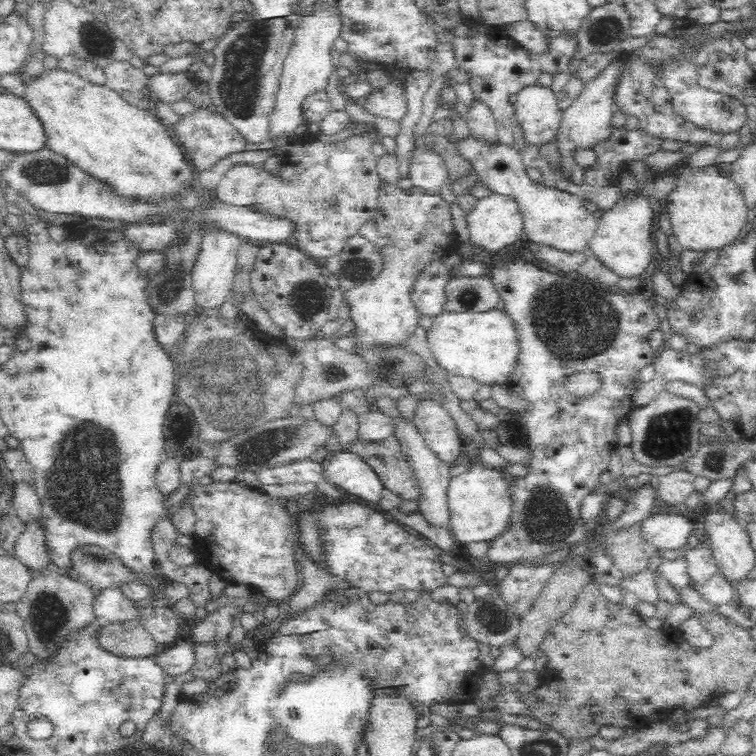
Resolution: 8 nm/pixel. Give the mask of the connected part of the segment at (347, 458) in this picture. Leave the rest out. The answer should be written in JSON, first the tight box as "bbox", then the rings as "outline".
{"bbox":[322,449,385,502],"outline":[[[340,449],[329,453],[322,466],[324,476],[340,491],[350,492],[368,502],[380,500],[385,486],[378,473],[357,454]]]}

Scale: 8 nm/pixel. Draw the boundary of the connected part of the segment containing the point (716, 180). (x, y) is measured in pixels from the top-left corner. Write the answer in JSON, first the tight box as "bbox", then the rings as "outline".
{"bbox":[667,162,748,252],"outline":[[[686,162],[670,171],[674,177],[673,190],[667,195],[668,218],[682,250],[704,252],[721,249],[734,242],[746,223],[748,210],[744,205],[739,186],[716,164],[691,168]]]}

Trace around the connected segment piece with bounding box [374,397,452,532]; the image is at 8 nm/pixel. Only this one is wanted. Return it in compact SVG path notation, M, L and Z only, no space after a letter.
M382 397L374 403L377 403L378 410L381 410L384 414L395 414L395 416L398 416L397 420L399 420L399 423L397 424L395 436L399 438L399 441L401 442L404 456L408 461L408 464L412 467L416 483L418 483L419 491L416 498L419 506L418 511L424 515L426 520L430 521L430 524L452 532L449 507L450 500L447 491L451 479L451 474L449 473L450 466L438 461L434 452L430 451L424 444L422 435L414 428L413 423L405 422L400 417L397 405L395 404L396 402L389 397Z

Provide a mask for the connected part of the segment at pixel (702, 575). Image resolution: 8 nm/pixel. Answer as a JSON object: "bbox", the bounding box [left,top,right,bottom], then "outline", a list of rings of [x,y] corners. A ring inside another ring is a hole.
{"bbox":[683,528,719,583],"outline":[[[705,528],[704,531],[697,534],[698,544],[683,550],[688,562],[689,579],[704,583],[709,577],[719,573],[719,567],[714,557],[714,547],[712,547],[712,539],[708,531]]]}

